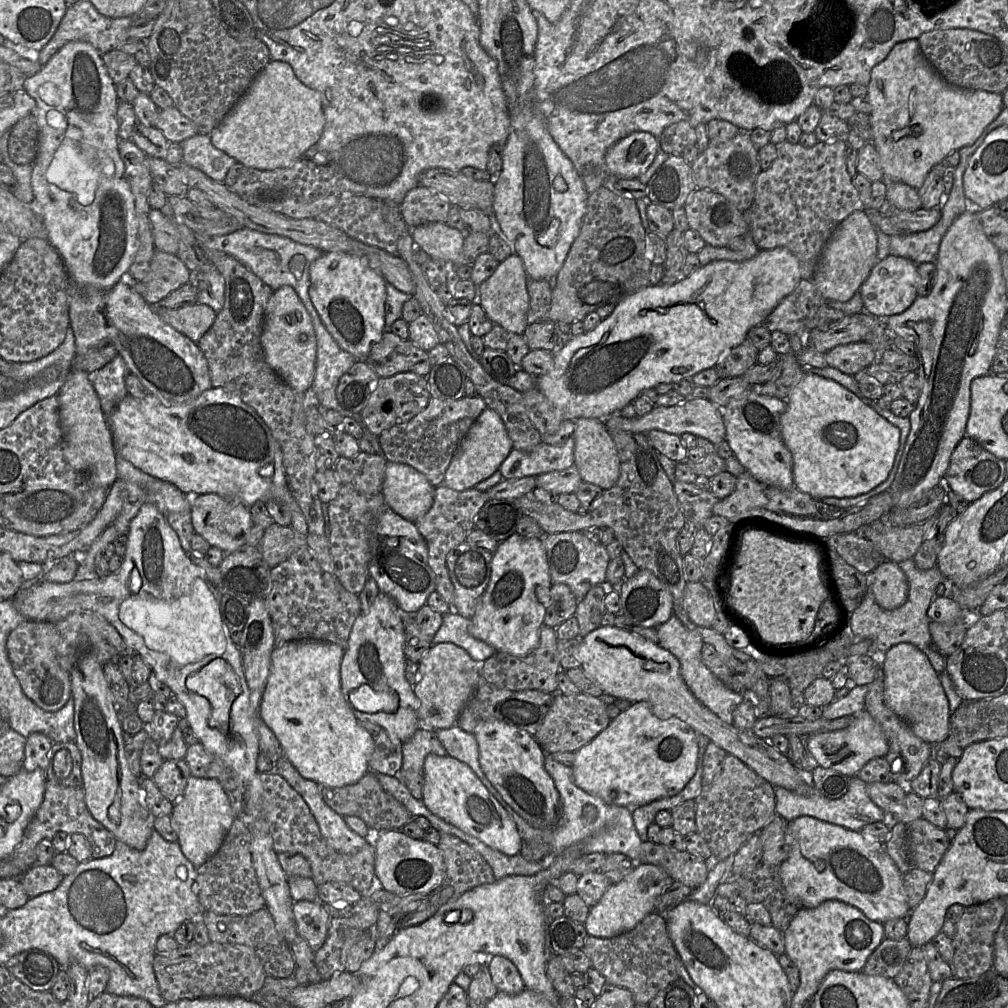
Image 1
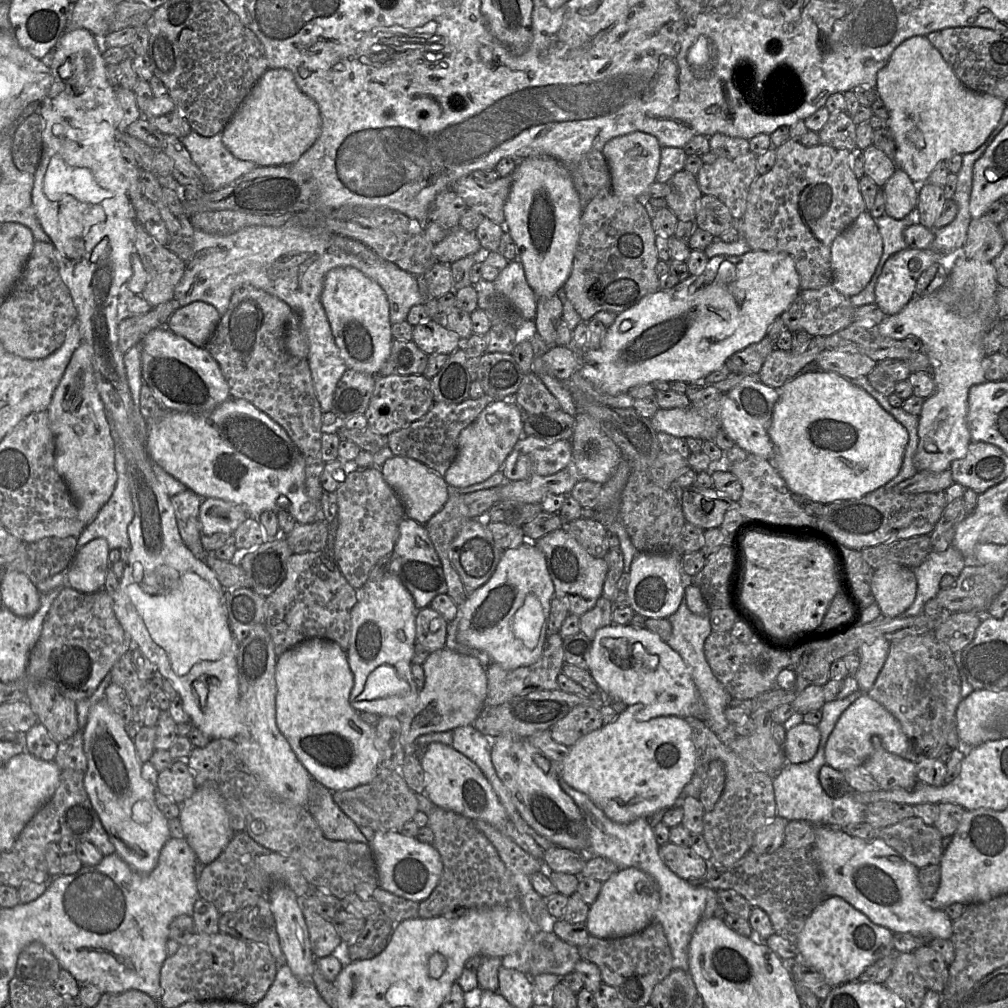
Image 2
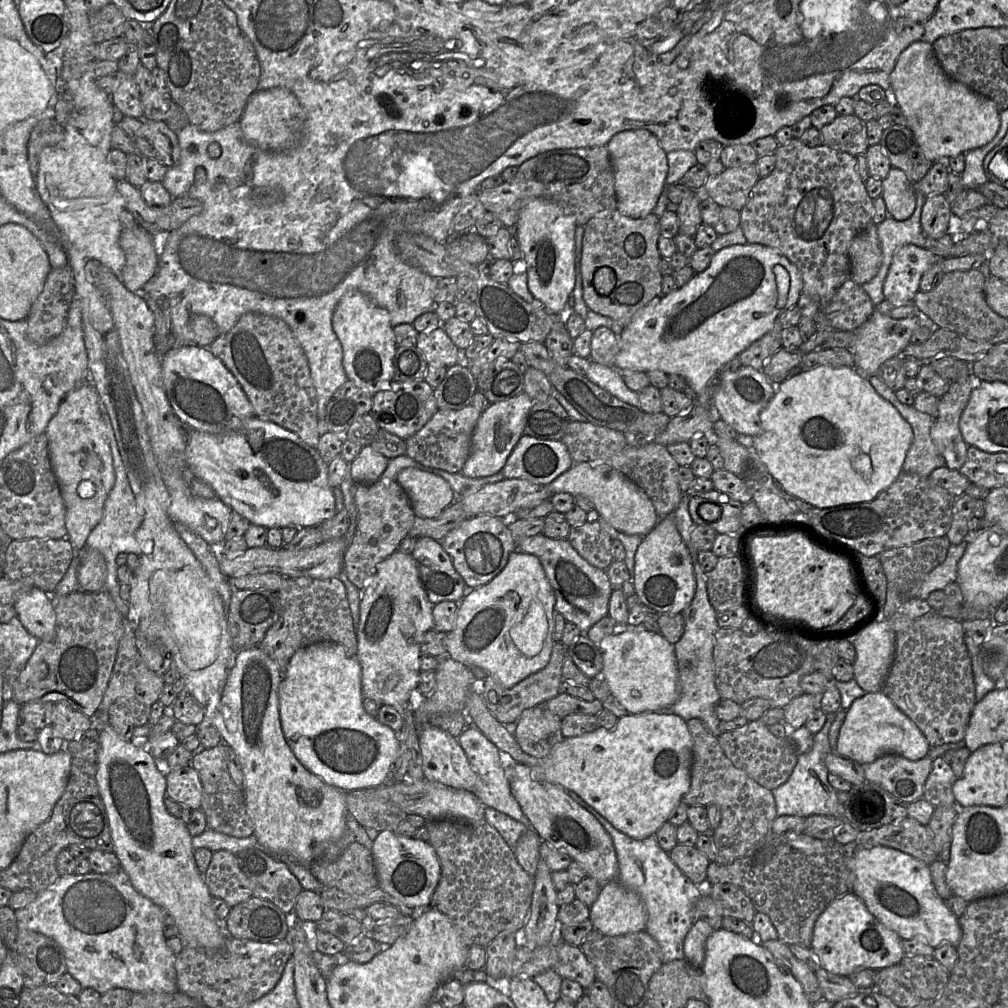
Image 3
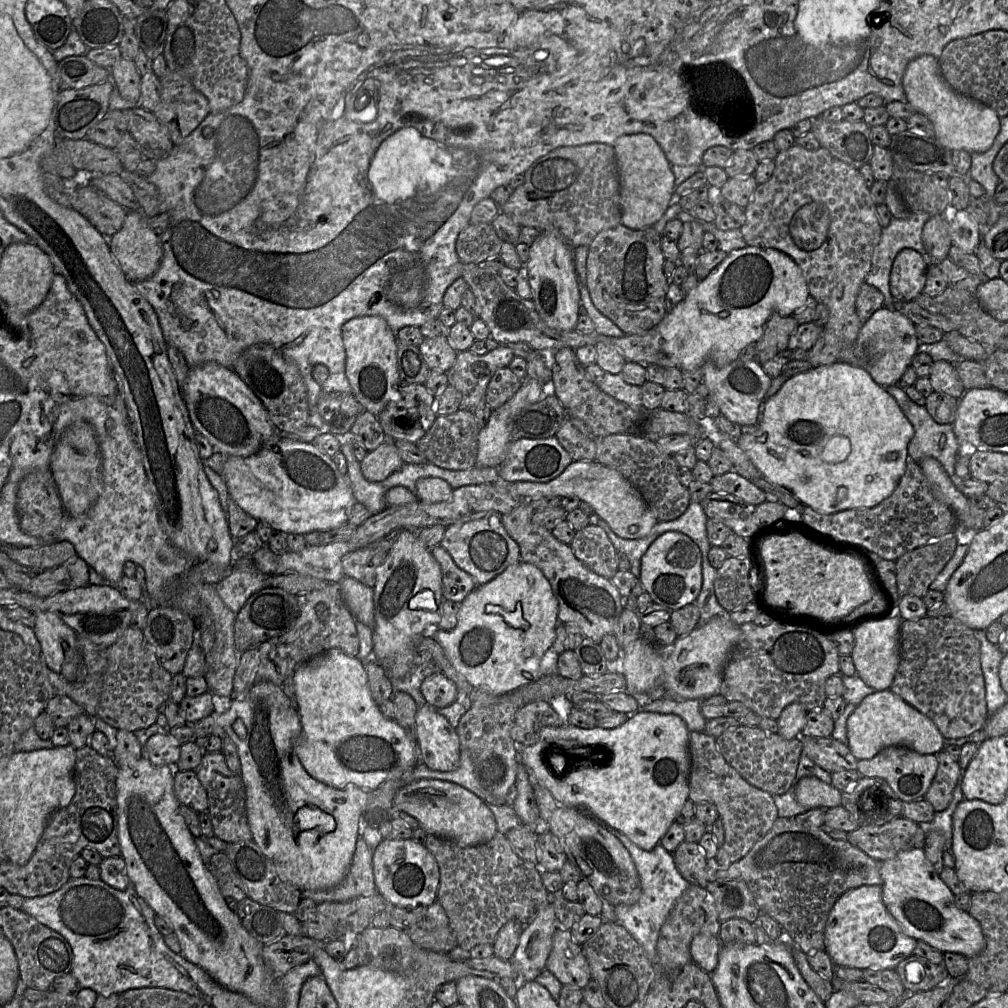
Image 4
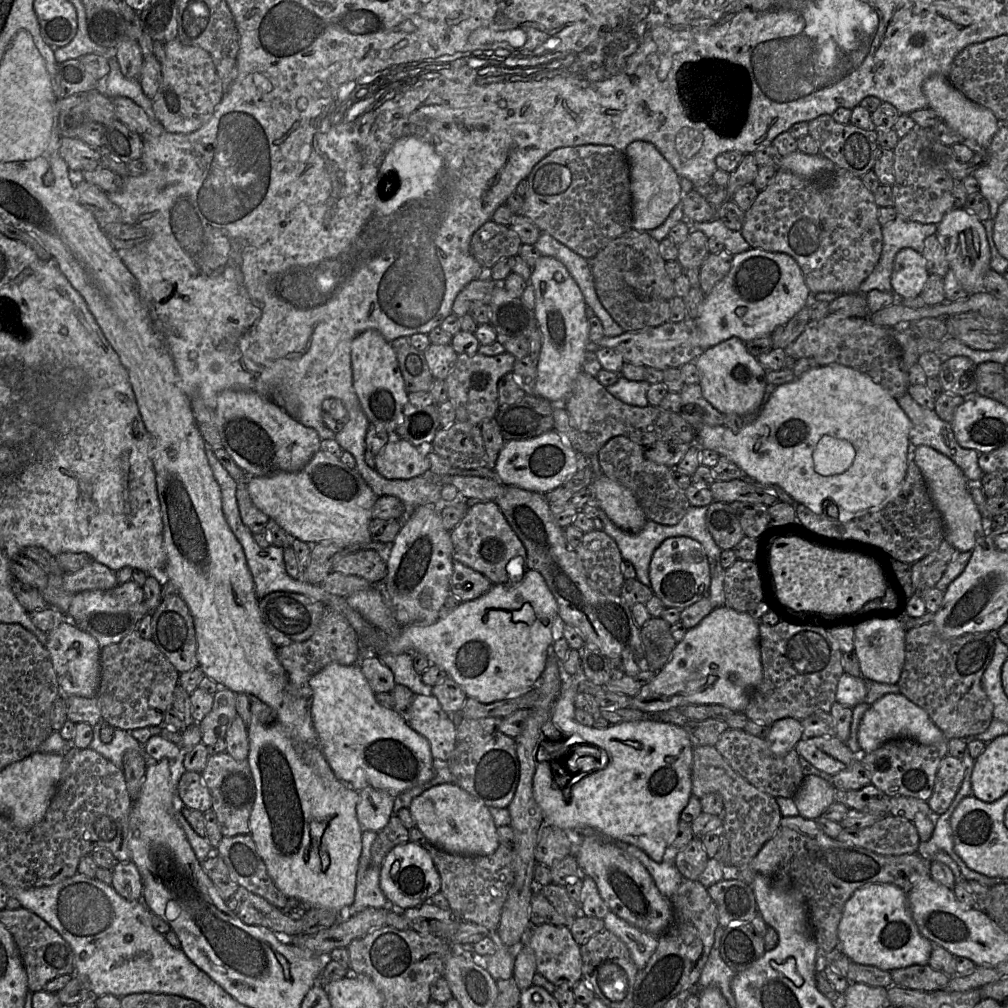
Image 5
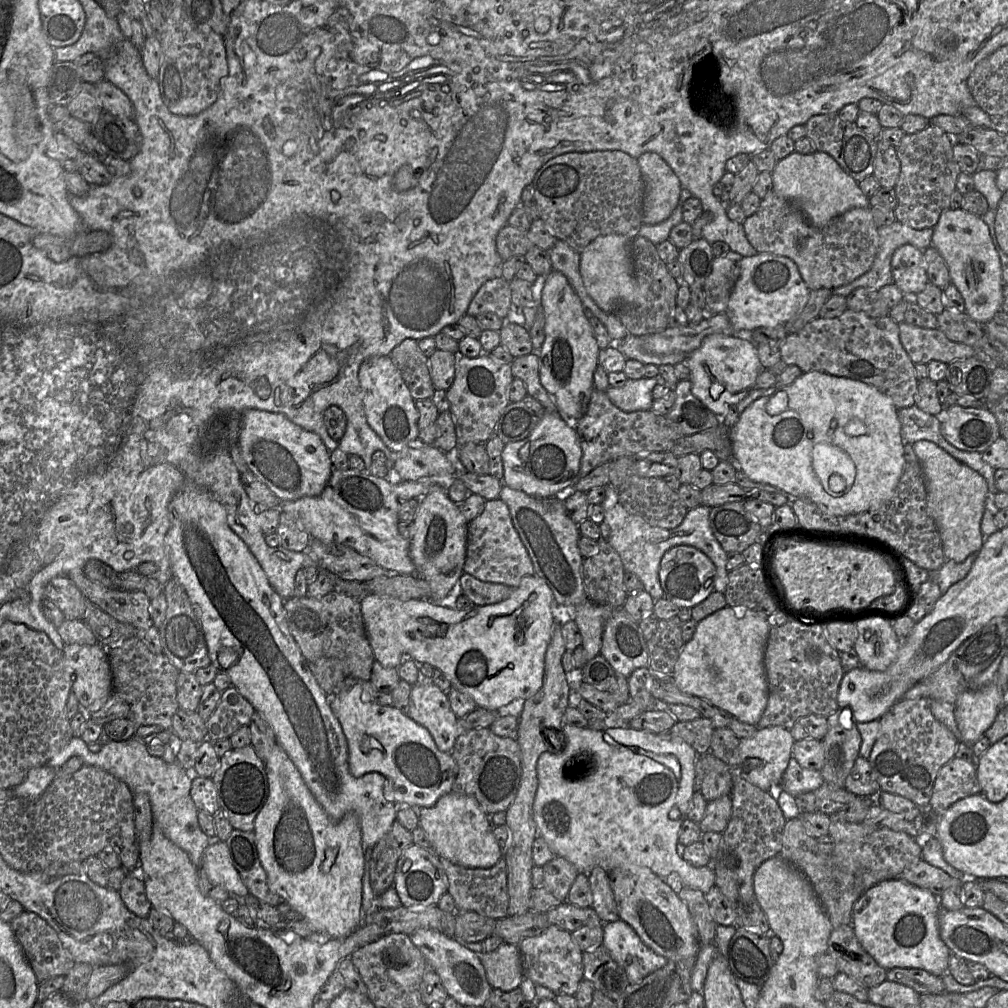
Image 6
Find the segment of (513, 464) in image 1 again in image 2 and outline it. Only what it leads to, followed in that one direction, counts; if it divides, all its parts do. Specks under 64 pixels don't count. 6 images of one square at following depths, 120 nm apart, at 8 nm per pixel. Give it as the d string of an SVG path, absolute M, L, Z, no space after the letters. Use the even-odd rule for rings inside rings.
M522 436L506 458L501 471L506 481L531 476L548 476L571 467L571 440L548 443L533 436Z

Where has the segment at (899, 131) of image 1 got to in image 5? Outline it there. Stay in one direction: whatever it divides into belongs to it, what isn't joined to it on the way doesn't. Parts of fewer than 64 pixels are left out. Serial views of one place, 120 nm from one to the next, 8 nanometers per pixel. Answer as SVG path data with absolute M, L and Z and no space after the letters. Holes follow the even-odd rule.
M933 75L926 79L922 85L922 90L928 99L928 108L935 110L943 119L943 123L965 139L974 141L981 148L987 149L1001 125L1001 122L990 109L968 99L943 75Z

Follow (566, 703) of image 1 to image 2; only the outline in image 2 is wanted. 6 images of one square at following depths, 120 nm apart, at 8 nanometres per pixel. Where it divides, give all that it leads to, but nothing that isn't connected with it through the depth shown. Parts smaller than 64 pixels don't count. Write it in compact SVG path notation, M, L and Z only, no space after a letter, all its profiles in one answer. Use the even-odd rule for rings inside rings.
M577 705L549 730L554 741L570 748L580 738L602 726L604 724L600 709Z

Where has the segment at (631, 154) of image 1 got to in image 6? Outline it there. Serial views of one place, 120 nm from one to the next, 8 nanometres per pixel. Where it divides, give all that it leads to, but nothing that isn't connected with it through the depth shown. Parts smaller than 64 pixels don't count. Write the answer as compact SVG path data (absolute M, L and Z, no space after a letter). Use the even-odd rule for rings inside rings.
M644 152L637 162L645 183L642 222L655 225L674 211L682 185L672 168L657 153Z

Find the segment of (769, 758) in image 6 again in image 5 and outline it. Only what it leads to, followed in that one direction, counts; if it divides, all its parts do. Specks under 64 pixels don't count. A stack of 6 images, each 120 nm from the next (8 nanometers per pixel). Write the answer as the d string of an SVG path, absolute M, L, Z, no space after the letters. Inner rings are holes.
M789 717L777 720L765 739L774 755L784 756L802 739L801 721Z

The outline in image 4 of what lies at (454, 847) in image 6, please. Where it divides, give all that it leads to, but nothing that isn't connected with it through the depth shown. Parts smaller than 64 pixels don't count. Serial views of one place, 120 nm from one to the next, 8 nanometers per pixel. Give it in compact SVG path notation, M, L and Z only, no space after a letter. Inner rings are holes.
M420 779L403 786L394 797L393 809L416 818L427 835L448 839L461 847L487 843L497 833L494 815L487 804L468 789L446 780Z

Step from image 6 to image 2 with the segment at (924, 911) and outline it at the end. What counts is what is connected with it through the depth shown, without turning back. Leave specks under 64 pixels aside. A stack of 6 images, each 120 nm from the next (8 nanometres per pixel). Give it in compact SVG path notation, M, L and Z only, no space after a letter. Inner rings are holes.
M839 896L827 897L813 910L796 944L803 963L821 972L833 988L858 980L869 966L894 951L893 932L873 923Z

